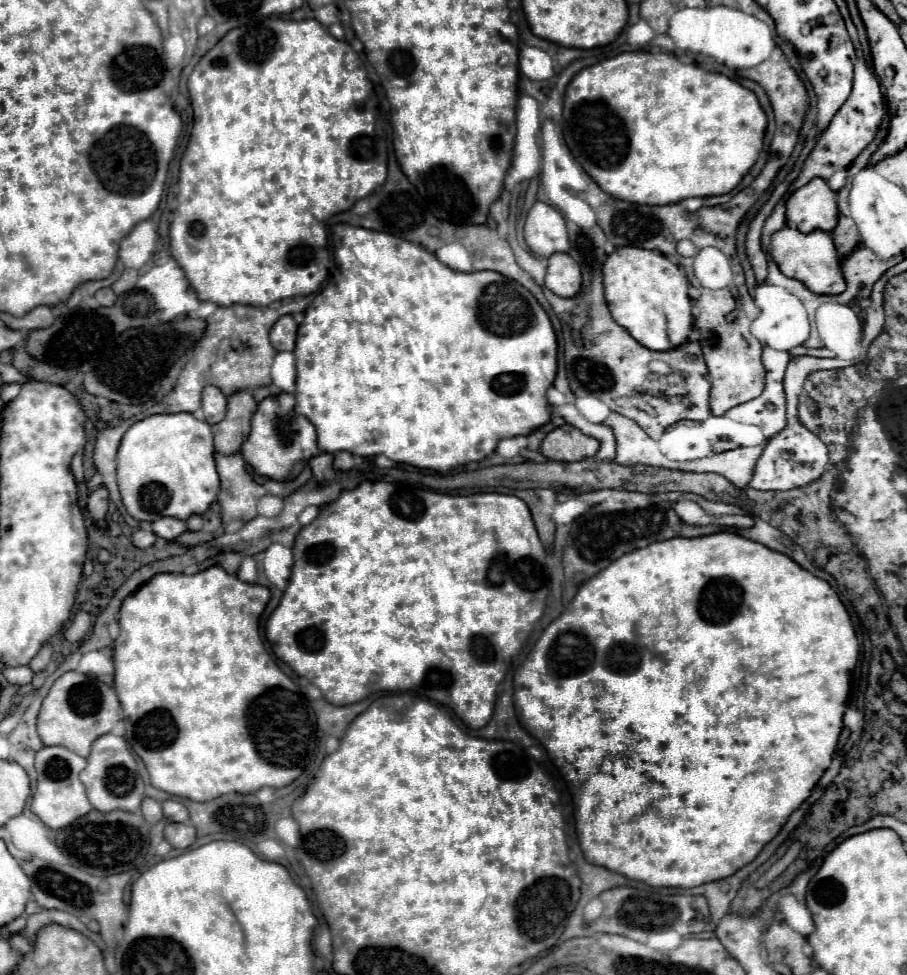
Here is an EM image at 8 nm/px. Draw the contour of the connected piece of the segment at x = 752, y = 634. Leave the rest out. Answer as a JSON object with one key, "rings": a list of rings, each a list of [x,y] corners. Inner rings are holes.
{"rings":[[[722,531],[696,539],[674,537],[656,541],[622,555],[588,579],[564,613],[544,629],[516,671],[514,705],[520,725],[544,745],[548,757],[568,783],[576,807],[576,835],[580,847],[584,847],[584,859],[652,887],[690,889],[730,877],[748,865],[778,835],[792,811],[810,797],[810,791],[830,767],[836,751],[850,689],[848,669],[854,669],[856,663],[858,641],[850,615],[826,581],[762,543],[752,543],[750,539]]]}

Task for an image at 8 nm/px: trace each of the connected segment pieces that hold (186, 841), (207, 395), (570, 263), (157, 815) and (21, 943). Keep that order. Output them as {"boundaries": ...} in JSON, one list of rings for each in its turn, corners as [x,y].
{"boundaries":[[[[168,823],[164,827],[164,839],[174,849],[188,849],[196,841],[196,829],[190,823]]],[[[204,387],[202,391],[202,411],[204,419],[214,425],[224,419],[226,413],[226,395],[218,387]]],[[[556,253],[548,257],[546,287],[560,297],[574,297],[580,289],[582,275],[580,265],[568,253]]],[[[146,797],[144,803],[142,803],[142,815],[144,815],[144,819],[146,819],[150,825],[158,823],[158,821],[164,817],[160,803],[154,801],[154,799],[150,799],[150,797]]],[[[12,935],[8,941],[10,941],[10,945],[12,945],[20,955],[26,955],[26,953],[32,951],[30,941],[28,941],[26,937],[22,937],[22,935]]]]}

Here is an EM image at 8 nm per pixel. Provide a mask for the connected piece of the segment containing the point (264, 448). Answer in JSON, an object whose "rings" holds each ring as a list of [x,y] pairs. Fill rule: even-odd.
{"rings":[[[292,393],[266,397],[258,403],[258,409],[250,419],[250,435],[240,447],[244,461],[258,475],[268,475],[268,479],[294,479],[302,467],[320,453],[314,425],[306,417],[294,413],[294,403]]]}

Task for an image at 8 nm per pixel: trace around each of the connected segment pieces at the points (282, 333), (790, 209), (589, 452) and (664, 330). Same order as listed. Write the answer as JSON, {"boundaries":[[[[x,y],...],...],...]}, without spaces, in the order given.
{"boundaries":[[[[282,315],[270,331],[272,347],[276,351],[294,351],[296,331],[298,331],[298,323],[292,319],[292,315]]],[[[812,179],[788,197],[786,221],[802,233],[816,229],[830,233],[838,223],[836,193],[824,179]]],[[[562,425],[544,437],[540,445],[540,453],[552,461],[574,463],[574,461],[594,457],[598,447],[600,443],[596,439],[582,435],[572,425]]],[[[620,247],[606,259],[602,275],[612,319],[642,347],[650,351],[670,351],[688,341],[692,331],[688,279],[668,257],[640,247]]]]}

